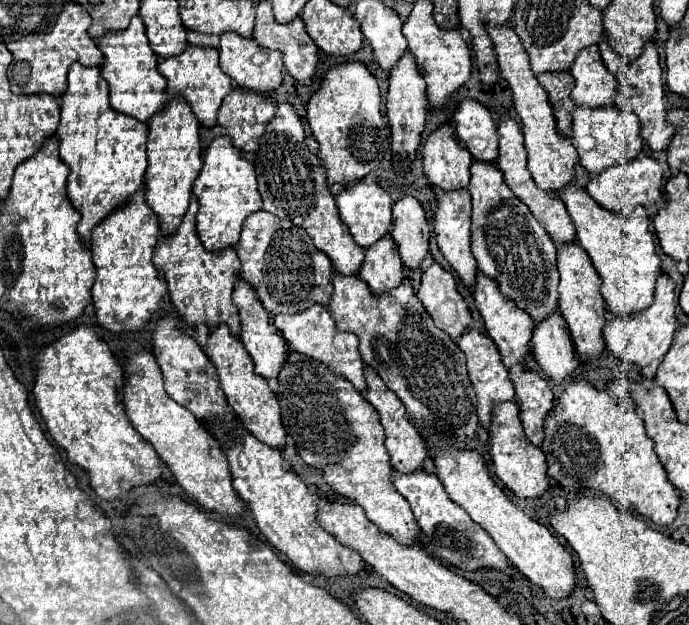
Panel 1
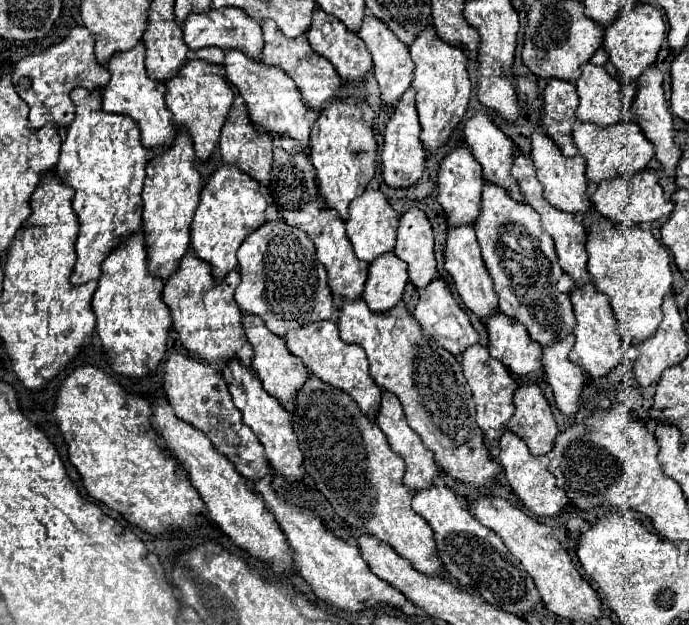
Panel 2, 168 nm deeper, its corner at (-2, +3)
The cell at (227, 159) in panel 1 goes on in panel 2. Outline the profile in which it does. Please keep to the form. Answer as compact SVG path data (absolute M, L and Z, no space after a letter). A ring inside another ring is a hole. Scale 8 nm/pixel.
M221 164L201 192L195 218L191 222L191 246L197 258L211 266L215 282L223 280L231 270L237 268L237 250L247 234L257 230L267 222L265 218L267 200L261 194L261 186L239 172L237 166Z

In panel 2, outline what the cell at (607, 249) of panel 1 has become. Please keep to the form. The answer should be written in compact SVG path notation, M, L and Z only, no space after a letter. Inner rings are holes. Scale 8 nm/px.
M599 218L593 222L589 240L589 274L597 292L609 296L609 304L619 320L623 342L637 344L651 338L661 324L663 298L673 292L671 258L651 232L641 228L621 228L615 222Z

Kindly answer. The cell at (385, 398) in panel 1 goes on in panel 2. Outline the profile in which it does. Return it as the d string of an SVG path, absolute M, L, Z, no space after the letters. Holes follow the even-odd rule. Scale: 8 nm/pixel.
M383 392L381 410L377 414L377 426L385 432L391 450L397 452L397 454L401 454L403 460L405 460L405 464L407 464L407 472L405 472L405 478L403 478L403 484L409 490L413 490L413 492L419 492L423 488L429 488L433 484L433 480L439 476L441 470L439 470L439 466L435 466L435 460L433 460L431 450L425 448L425 444L421 442L419 434L415 434L415 430L411 430L411 426L407 424L399 400L393 394L389 394L389 392Z

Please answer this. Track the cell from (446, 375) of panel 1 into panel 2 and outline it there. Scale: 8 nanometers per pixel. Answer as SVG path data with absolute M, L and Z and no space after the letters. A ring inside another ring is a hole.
M363 300L347 302L339 310L339 332L343 342L359 344L367 352L371 378L375 380L377 386L399 398L407 422L421 436L423 444L435 454L437 466L469 488L491 490L491 486L497 482L497 476L501 474L501 466L489 458L489 452L483 444L483 432L475 422L475 402L461 374L459 360L451 352L435 346L435 342L425 338L419 322L415 322L415 316L411 316L403 304L395 306L387 314L373 314Z

